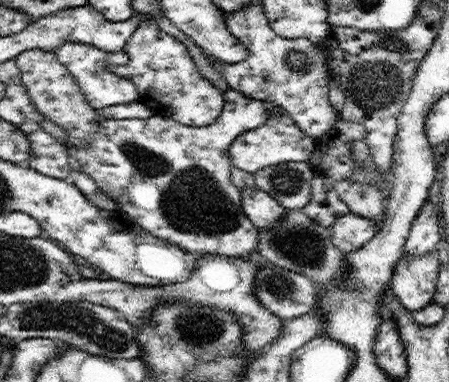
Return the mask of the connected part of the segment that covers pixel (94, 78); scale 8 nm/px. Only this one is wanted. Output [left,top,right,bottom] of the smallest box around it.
[54,41,139,110]

